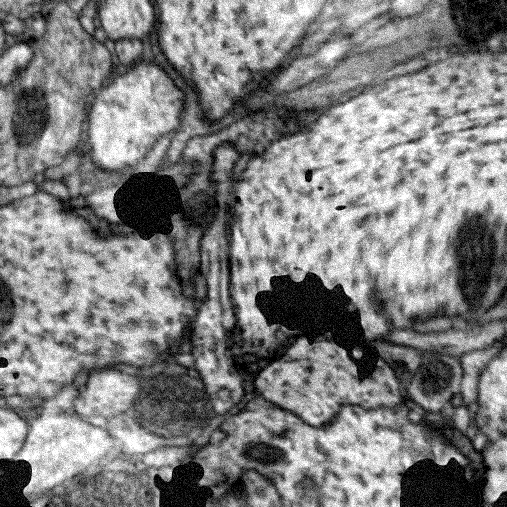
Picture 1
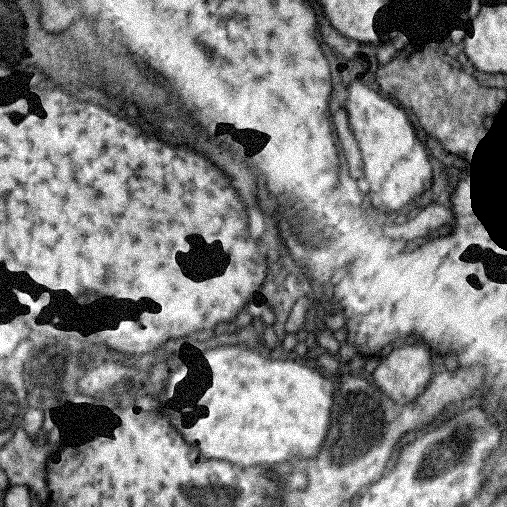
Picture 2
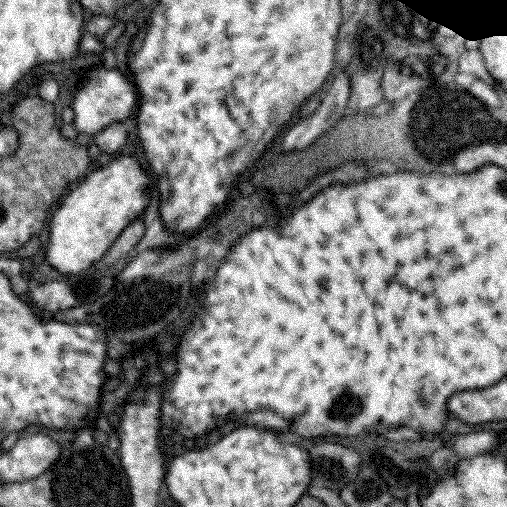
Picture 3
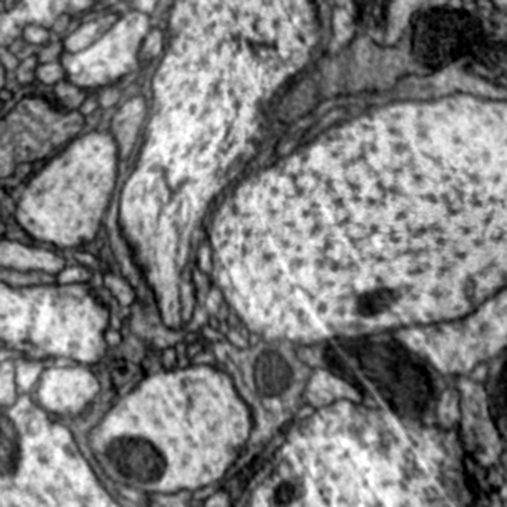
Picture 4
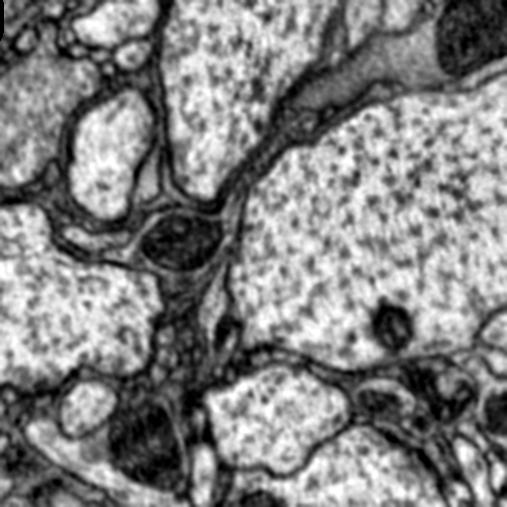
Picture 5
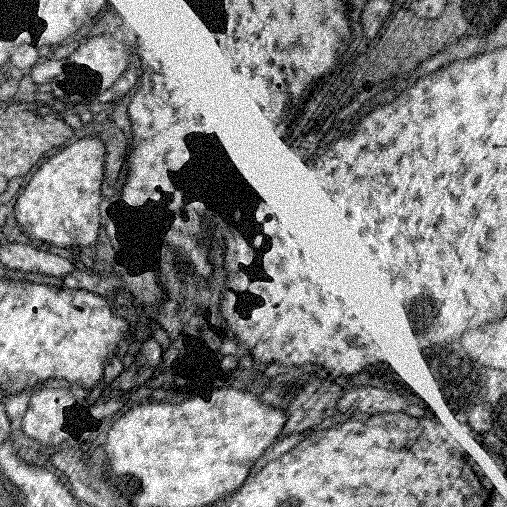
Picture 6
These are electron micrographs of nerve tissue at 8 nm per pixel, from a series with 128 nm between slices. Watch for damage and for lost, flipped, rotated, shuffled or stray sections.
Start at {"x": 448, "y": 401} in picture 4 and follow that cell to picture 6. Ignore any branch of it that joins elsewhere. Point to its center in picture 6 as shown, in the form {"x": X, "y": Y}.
{"x": 479, "y": 418}

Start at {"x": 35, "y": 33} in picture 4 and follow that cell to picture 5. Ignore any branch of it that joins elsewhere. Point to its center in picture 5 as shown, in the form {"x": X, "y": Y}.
{"x": 53, "y": 10}

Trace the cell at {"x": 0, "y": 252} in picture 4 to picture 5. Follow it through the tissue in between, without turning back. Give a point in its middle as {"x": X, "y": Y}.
{"x": 90, "y": 243}

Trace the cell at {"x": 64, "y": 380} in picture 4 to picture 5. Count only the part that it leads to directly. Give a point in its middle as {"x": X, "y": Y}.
{"x": 85, "y": 407}

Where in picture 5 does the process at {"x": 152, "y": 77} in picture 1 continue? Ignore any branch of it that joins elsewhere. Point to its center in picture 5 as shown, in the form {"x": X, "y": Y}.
{"x": 111, "y": 142}

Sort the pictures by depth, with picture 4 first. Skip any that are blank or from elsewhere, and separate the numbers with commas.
4, 6, 2, 5, 3, 1

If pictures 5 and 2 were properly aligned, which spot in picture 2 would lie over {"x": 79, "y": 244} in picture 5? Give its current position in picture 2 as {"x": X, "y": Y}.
{"x": 418, "y": 224}

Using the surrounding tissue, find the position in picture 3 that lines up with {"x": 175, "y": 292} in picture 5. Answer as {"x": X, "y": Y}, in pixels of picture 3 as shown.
{"x": 118, "y": 357}

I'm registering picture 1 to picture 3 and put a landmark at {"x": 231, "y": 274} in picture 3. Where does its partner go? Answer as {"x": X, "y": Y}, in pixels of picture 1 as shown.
{"x": 256, "y": 171}

